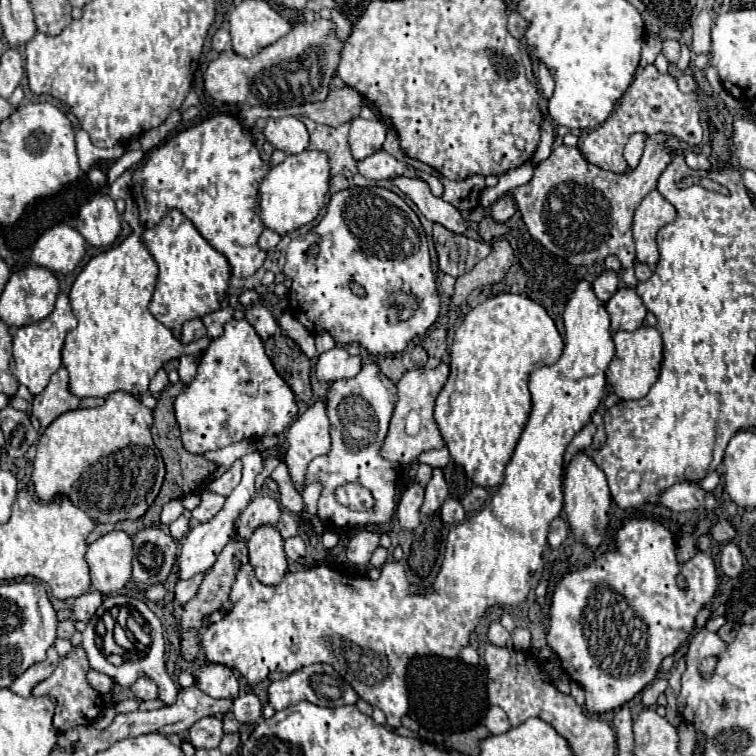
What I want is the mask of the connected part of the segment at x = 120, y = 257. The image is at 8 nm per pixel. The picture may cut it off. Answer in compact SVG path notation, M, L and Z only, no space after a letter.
M133 198L126 199L126 208L122 217L133 227L133 233L121 245L95 255L77 275L69 293L71 307L79 325L67 333L65 345L61 349L61 357L63 357L63 367L69 373L69 391L79 399L107 397L115 391L141 395L149 389L149 381L153 379L153 375L169 359L183 355L183 343L175 339L173 333L165 325L161 325L149 311L149 301L153 297L153 289L157 281L157 263L141 241L143 225L139 223L139 213Z

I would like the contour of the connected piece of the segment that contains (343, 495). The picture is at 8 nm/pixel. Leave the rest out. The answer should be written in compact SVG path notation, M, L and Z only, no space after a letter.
M349 483L349 485L343 485L337 489L337 501L341 501L342 505L351 509L364 511L373 506L375 499L371 497L371 491L367 487Z

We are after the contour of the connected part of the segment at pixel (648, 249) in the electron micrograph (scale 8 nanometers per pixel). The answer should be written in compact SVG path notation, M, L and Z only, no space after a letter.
M651 191L641 205L635 211L633 217L633 239L635 239L636 260L639 263L647 263L649 267L655 267L659 261L659 251L657 251L657 231L675 221L675 207L661 197L659 191Z

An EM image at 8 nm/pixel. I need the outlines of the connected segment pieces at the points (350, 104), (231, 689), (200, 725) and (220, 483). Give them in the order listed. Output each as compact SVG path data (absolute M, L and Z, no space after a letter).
M351 87L331 89L325 101L319 103L305 103L305 105L287 108L291 116L305 115L323 125L343 125L355 119L361 111L363 97Z
M205 665L195 677L195 683L215 699L235 699L239 693L237 677L225 665Z
M209 717L205 721L197 721L189 729L189 741L195 749L215 749L223 739L223 723L217 717Z
M237 459L219 479L215 479L215 481L209 485L209 491L229 497L231 491L233 491L233 489L239 485L239 481L241 481L241 469L243 469L243 463L241 463L241 459Z

